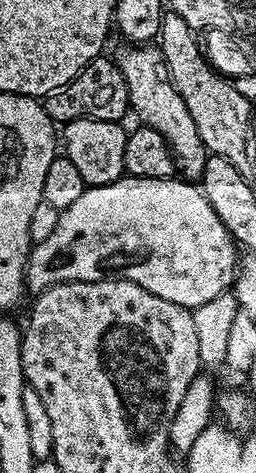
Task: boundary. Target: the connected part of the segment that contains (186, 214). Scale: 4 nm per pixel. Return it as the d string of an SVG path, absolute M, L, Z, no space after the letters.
M123 174L116 182L105 184L104 186L87 186L84 194L72 202L72 206L61 209L58 213L56 230L52 230L52 235L44 238L44 242L33 245L30 249L30 257L26 260L26 287L31 293L37 294L44 291L45 288L51 288L64 282L79 280L80 282L96 282L107 278L117 278L127 280L133 284L144 286L156 298L168 298L168 302L176 302L176 306L184 306L191 310L196 309L206 302L212 301L222 292L229 292L234 287L234 278L238 274L240 267L240 248L235 244L230 236L230 231L216 218L216 210L208 202L208 198L202 193L201 187L197 183L191 182L185 178L171 178L161 180L160 178L136 178Z

